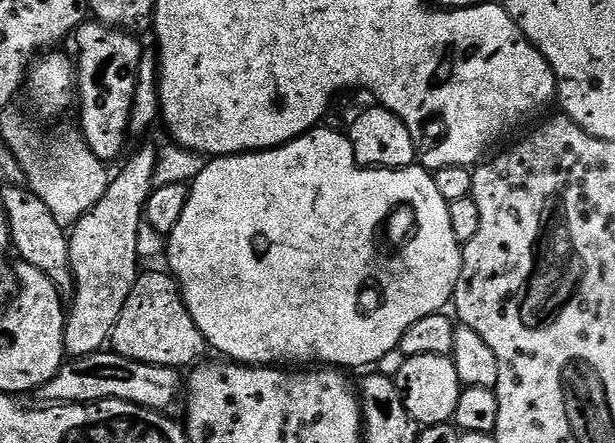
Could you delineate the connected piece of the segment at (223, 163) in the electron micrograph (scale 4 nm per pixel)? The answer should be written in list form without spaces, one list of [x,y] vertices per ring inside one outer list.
[[[318,125],[312,131],[307,131],[297,139],[292,139],[289,143],[284,143],[281,147],[271,147],[268,151],[246,151],[243,155],[223,155],[213,157],[205,164],[205,168],[191,182],[189,187],[189,196],[187,205],[183,205],[183,217],[179,217],[179,225],[167,237],[167,256],[169,255],[169,267],[178,287],[181,289],[181,298],[184,299],[191,317],[195,321],[197,328],[203,333],[206,344],[218,351],[218,356],[226,360],[242,365],[256,365],[258,367],[267,367],[270,365],[309,365],[312,359],[318,359],[318,364],[328,365],[334,369],[350,369],[349,367],[369,367],[372,368],[381,357],[386,356],[391,350],[400,348],[403,333],[415,325],[415,321],[423,321],[423,317],[431,317],[444,312],[452,304],[455,285],[459,281],[461,272],[461,252],[462,244],[458,243],[455,232],[451,230],[451,213],[449,212],[449,203],[442,195],[439,189],[435,189],[435,181],[432,174],[426,168],[420,165],[411,167],[401,167],[398,171],[387,171],[375,167],[363,167],[358,164],[353,146],[349,140],[348,134],[332,131],[326,125]]]

